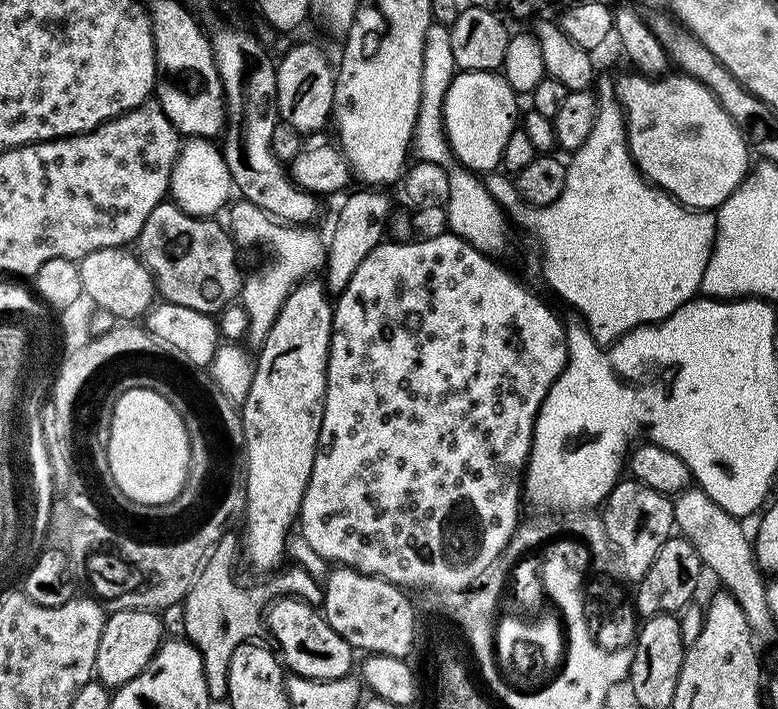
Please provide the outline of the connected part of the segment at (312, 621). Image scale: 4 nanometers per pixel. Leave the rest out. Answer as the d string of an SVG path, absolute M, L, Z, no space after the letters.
M282 596L273 601L266 608L266 628L269 633L272 631L273 638L280 643L279 655L291 675L311 680L333 680L353 671L353 648L346 642L346 638L342 638L342 634L328 625L317 605L308 604L296 596Z

